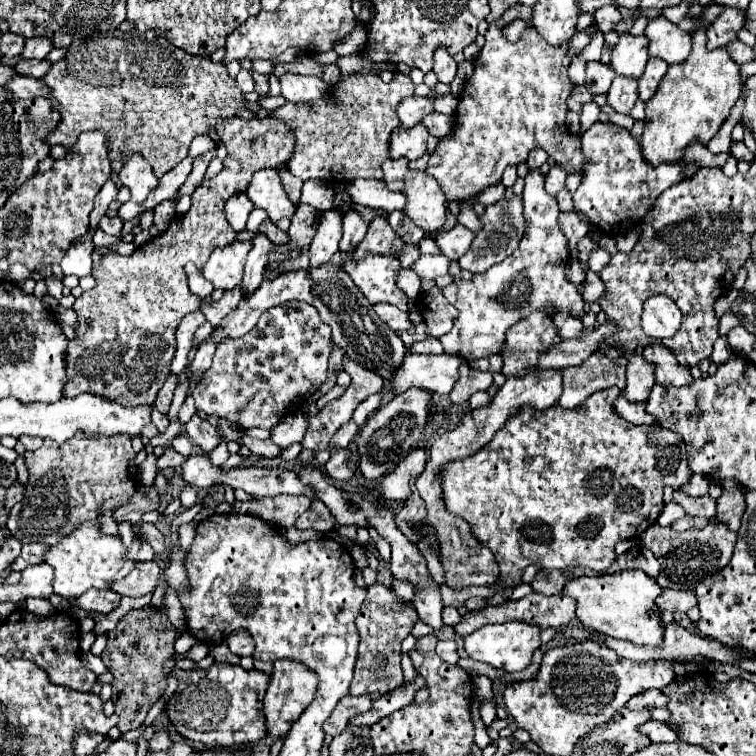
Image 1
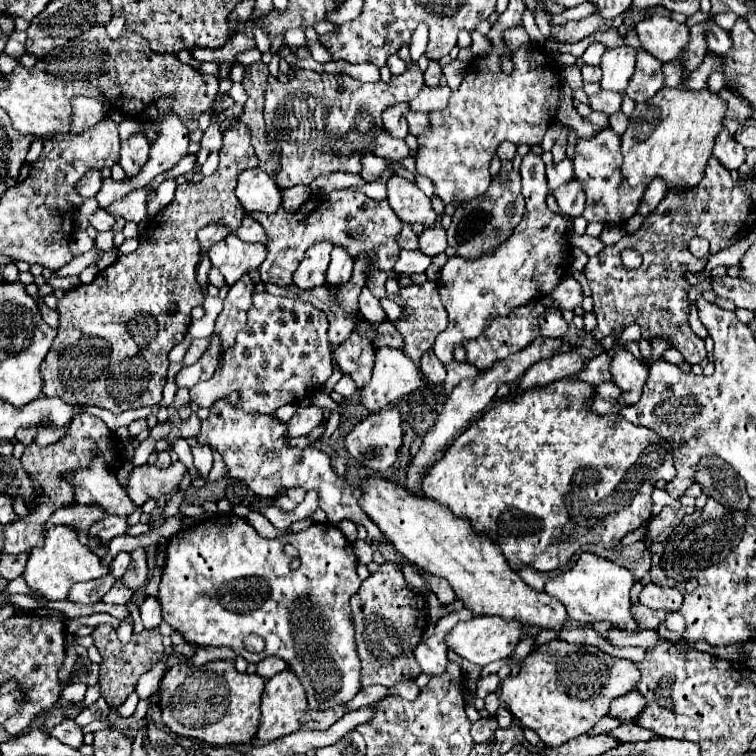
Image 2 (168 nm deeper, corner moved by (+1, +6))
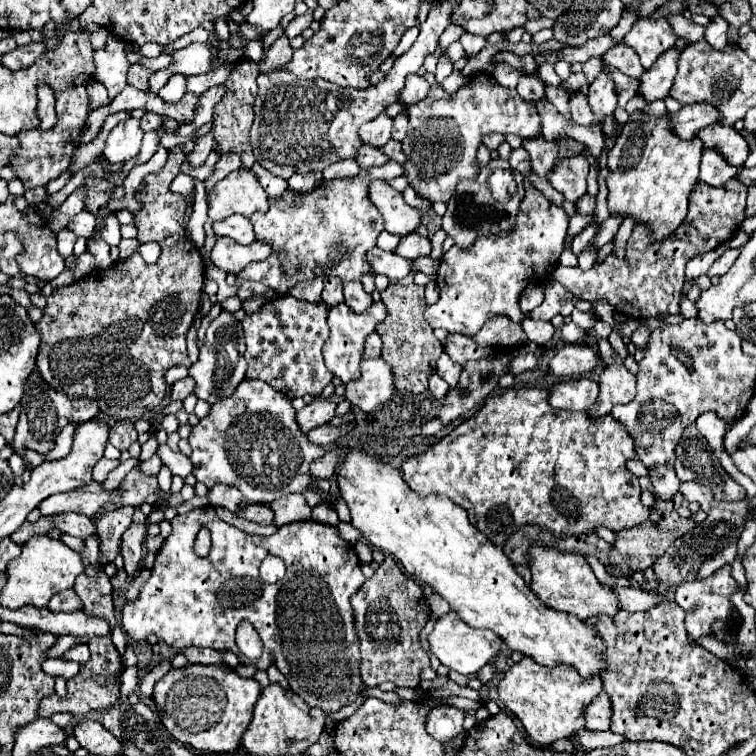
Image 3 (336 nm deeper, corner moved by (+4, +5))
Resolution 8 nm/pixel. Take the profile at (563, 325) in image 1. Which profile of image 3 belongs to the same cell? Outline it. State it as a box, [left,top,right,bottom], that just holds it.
[521,318,555,346]

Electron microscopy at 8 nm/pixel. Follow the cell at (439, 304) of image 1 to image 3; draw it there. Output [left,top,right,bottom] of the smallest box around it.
[377,284,443,394]

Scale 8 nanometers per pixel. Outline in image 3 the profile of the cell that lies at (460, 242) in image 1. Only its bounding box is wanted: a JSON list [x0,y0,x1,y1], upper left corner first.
[397,232,431,258]

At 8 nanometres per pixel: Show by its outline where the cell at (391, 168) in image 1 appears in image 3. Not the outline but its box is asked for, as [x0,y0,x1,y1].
[323,160,361,180]

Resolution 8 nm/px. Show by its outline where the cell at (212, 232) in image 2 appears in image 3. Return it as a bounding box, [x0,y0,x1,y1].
[207,170,267,222]

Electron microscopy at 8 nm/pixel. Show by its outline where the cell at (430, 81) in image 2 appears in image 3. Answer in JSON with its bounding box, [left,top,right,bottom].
[401,74,429,104]

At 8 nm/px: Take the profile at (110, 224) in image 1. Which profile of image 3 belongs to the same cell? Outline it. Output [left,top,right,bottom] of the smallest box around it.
[69,210,95,238]

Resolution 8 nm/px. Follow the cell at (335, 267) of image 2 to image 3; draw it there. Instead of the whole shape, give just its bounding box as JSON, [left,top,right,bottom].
[323,276,343,306]

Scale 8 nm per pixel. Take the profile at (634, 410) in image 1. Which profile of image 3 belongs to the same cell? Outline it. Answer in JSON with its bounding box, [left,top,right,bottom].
[551,378,599,412]

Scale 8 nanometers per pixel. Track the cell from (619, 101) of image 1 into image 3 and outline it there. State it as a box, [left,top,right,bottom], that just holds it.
[571,92,595,126]

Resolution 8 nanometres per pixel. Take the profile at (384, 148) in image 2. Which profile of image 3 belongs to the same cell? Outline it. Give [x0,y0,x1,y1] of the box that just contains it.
[357,144,391,168]

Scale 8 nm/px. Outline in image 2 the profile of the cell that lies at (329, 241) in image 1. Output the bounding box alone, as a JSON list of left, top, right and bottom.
[294,243,330,289]

